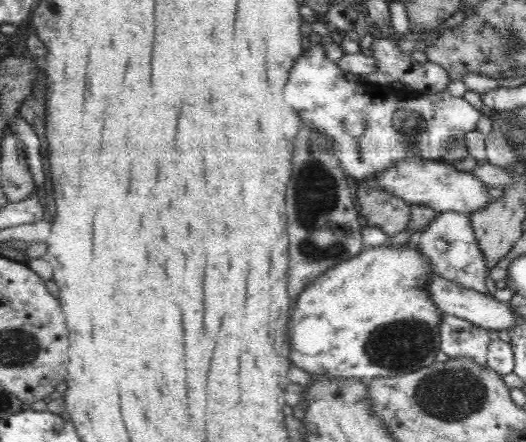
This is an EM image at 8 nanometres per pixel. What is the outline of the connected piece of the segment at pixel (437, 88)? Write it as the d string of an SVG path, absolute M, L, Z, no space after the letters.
M377 35L372 41L371 49L374 58L376 58L376 71L372 75L366 75L359 79L365 84L390 85L392 82L401 82L416 94L424 93L428 95L446 91L448 86L453 82L451 77L448 76L448 72L444 71L444 68L440 67L440 65L430 60L426 60L425 62L414 60L412 54L399 51L396 44L388 38L382 38Z

